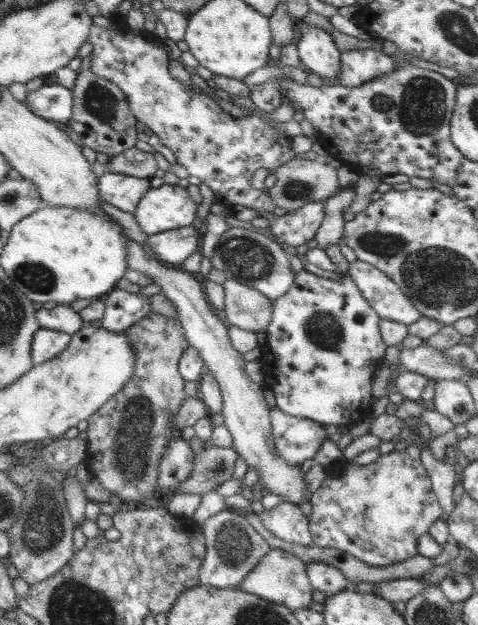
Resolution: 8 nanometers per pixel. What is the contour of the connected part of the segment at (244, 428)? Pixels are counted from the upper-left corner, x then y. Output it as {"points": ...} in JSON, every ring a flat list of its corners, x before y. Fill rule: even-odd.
{"points":[[126,233,125,242,128,268,147,274,153,280,153,284,159,286,160,293,167,296,169,302,177,308,177,319,183,326,189,347,193,346,199,352,201,360,217,380,223,398,223,425,231,434,233,450,245,459,249,467,259,471,261,484,267,487,271,494,282,496,283,502,300,504,305,494,305,474,301,474,299,467,289,467,274,452,269,419,271,410,265,401,262,384,253,382,245,372,246,361,242,354,233,348,227,332,228,325,222,315,209,305,201,278,180,266,165,266,163,261,153,256,151,250,131,239]]}

